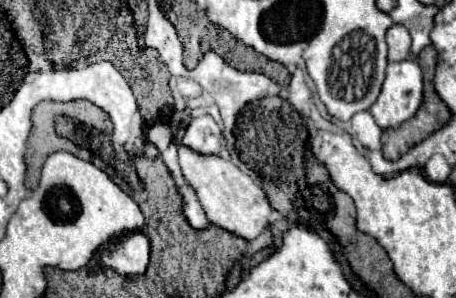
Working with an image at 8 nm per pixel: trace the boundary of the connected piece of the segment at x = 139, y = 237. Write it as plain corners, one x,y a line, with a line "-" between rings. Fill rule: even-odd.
131,232
121,238
121,242
111,244
101,252
99,264
93,268
95,272
101,266
109,266
119,274
143,274
149,264
149,240
143,232

